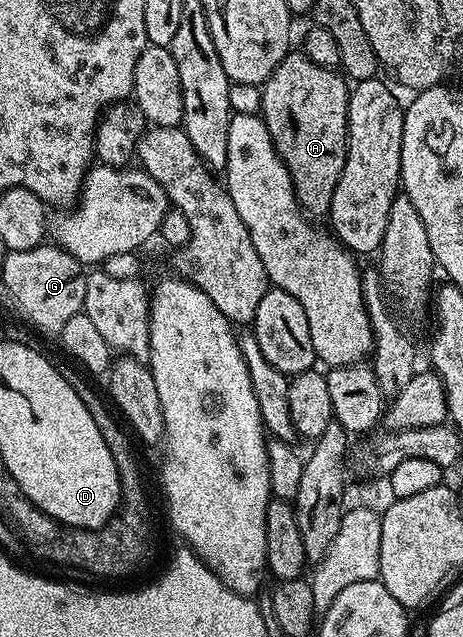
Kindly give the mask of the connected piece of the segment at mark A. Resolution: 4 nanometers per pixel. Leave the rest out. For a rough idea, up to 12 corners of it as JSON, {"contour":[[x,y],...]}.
{"contour":[[290,52],[258,113],[300,209],[331,211],[349,83]]}

